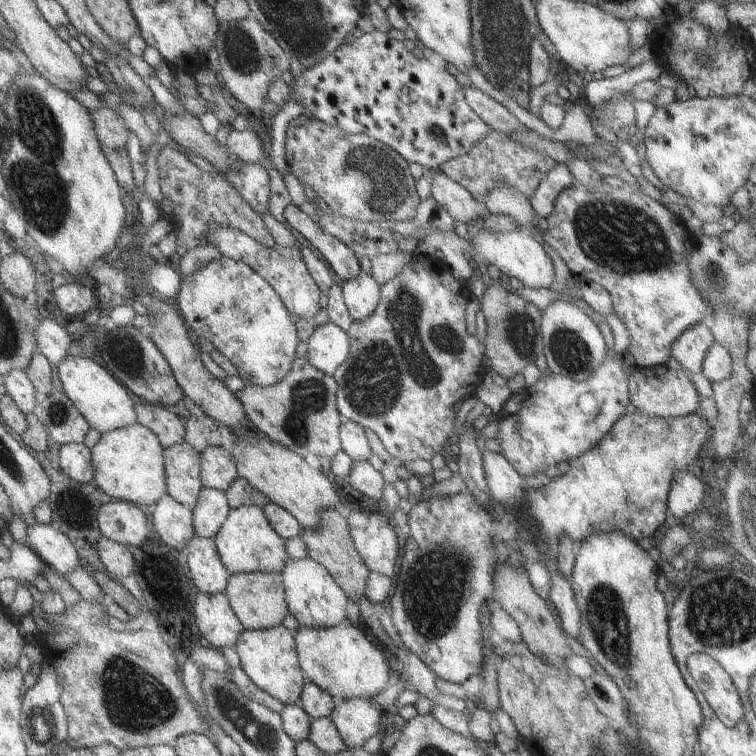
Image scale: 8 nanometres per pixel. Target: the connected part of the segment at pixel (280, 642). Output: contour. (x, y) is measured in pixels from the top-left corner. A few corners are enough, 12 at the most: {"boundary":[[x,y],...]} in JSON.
{"boundary":[[245,629],[240,666],[259,689],[298,704],[305,674],[293,633]]}

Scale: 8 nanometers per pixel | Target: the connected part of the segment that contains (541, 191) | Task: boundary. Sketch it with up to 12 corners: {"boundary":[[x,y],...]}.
{"boundary":[[567,163],[545,174],[529,198],[541,222],[553,213],[558,195],[572,182]]}

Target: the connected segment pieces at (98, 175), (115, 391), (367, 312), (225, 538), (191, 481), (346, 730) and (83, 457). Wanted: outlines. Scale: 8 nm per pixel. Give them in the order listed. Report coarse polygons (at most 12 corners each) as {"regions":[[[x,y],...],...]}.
{"regions":[[[5,86],[9,200],[79,281],[125,230],[89,110]],[[94,359],[56,366],[63,392],[92,428],[137,422],[134,400]],[[362,271],[344,281],[343,299],[354,321],[378,306],[380,285]],[[256,505],[231,509],[213,539],[231,575],[280,573],[286,541]],[[163,449],[167,494],[192,508],[204,487],[199,452]],[[368,699],[338,701],[330,718],[350,749],[383,732]],[[83,442],[55,448],[58,464],[76,482],[93,484],[91,450]]]}

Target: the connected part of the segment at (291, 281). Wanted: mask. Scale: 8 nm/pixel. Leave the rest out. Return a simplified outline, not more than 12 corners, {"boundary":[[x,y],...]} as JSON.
{"boundary":[[238,229],[205,244],[244,262],[282,299],[294,322],[321,309],[321,290],[296,246],[270,248]]}

